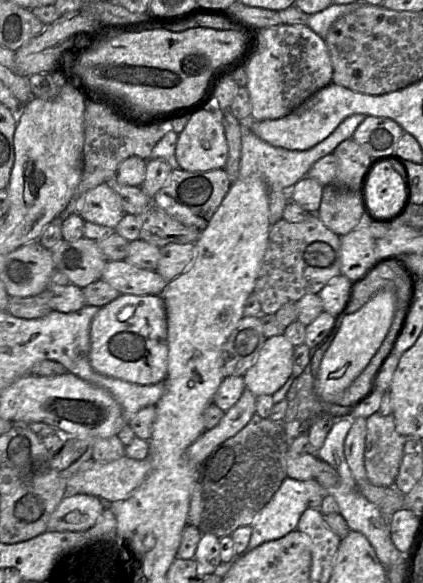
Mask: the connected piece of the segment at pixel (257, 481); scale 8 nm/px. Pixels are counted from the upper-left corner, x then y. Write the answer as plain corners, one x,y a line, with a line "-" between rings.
272,395
256,397
256,414
248,424
236,435
218,445
204,462
198,465
202,484
202,512
198,528
202,534
212,534
221,538
230,536
241,526
251,526
259,512
287,477
286,463
289,443
285,423
283,420
273,421
268,418
274,405

